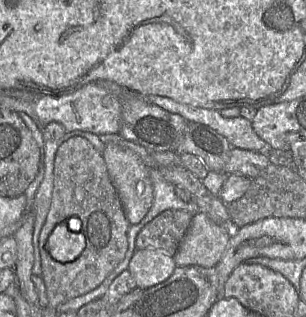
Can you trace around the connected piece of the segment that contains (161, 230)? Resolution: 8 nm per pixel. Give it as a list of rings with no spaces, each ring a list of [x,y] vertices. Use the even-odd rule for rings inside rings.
[[[165,210],[146,224],[136,238],[137,249],[156,249],[173,256],[183,239],[192,215],[182,210]]]

